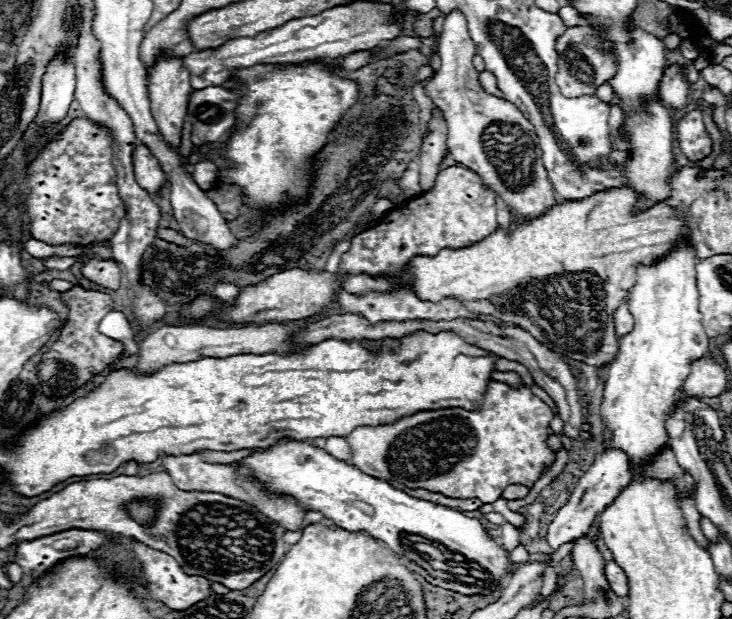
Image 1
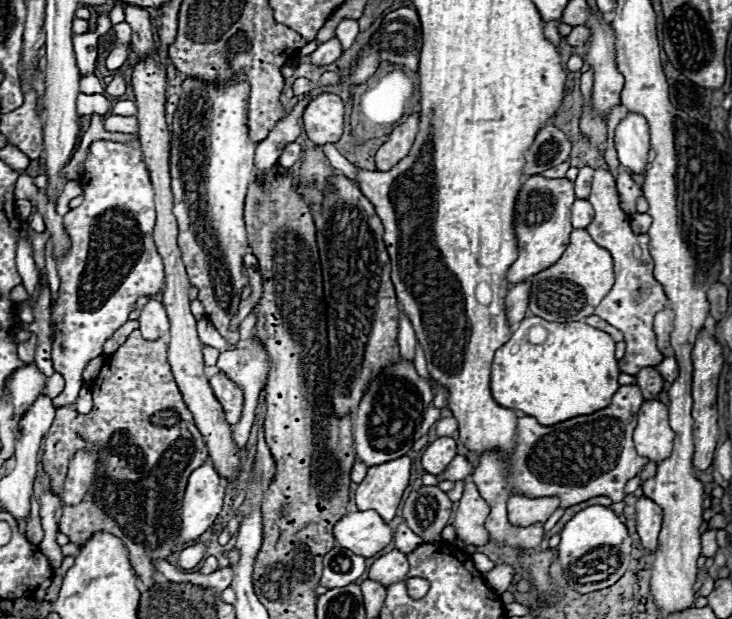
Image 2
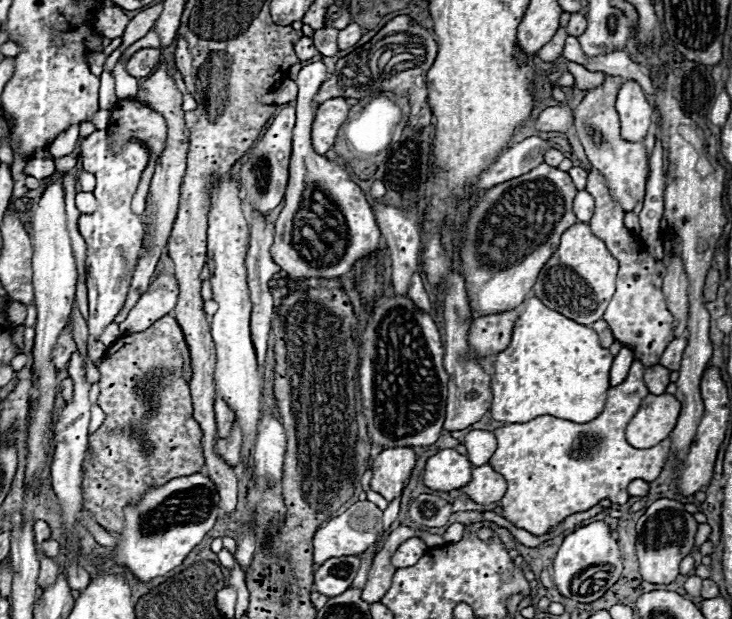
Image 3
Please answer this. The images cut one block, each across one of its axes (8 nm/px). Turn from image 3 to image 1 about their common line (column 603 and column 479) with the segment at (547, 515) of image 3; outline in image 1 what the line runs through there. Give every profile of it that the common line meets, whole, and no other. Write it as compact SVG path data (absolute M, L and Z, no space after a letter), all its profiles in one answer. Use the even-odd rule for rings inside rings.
M492 380L484 394L484 406L478 412L464 408L424 410L386 426L358 426L346 436L352 450L352 458L348 462L362 472L368 472L368 476L388 482L396 480L406 488L424 488L448 498L478 498L482 504L492 504L510 484L532 486L538 480L540 470L554 462L554 454L546 446L550 420L552 410L536 394L532 394L530 388L520 386L518 390L512 390L506 384Z

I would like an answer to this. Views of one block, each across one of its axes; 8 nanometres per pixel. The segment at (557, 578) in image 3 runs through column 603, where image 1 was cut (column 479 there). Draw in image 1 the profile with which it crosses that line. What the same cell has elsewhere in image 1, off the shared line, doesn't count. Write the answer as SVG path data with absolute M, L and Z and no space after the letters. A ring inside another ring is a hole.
M308 440L278 442L272 448L266 448L264 452L248 456L240 462L246 464L260 480L268 482L268 490L294 496L302 506L320 510L326 518L344 530L364 530L372 538L382 540L408 564L410 570L414 570L416 564L410 562L404 554L404 536L408 534L444 544L450 552L460 552L468 560L478 562L488 574L494 576L496 582L508 574L508 566L512 564L508 552L492 540L488 528L484 528L480 520L468 518L448 506L412 498L406 492L392 488L388 482L368 476L344 460L336 460L328 452L310 446Z

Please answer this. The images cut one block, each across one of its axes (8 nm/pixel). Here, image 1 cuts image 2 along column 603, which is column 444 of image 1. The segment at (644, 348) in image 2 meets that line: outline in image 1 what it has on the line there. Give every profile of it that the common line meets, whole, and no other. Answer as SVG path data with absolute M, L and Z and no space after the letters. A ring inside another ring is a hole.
M450 166L446 170L440 170L434 188L404 202L402 206L388 212L376 226L364 230L352 240L352 246L348 252L342 254L340 260L340 272L350 274L396 274L402 272L402 268L408 264L412 256L436 256L442 248L462 248L468 244L474 244L488 234L496 230L496 204L494 204L494 192L484 188L480 176L468 168L462 166ZM408 290L396 292L396 294L368 294L368 296L362 296L362 298L356 298L352 294L342 292L340 294L340 306L346 312L362 314L370 322L380 322L380 320L410 320L410 318L422 318L422 320L454 320L458 316L464 316L464 318L480 318L480 316L474 316L472 312L468 312L458 300L442 300L438 304L434 304L434 302L422 302L422 300L418 300Z

